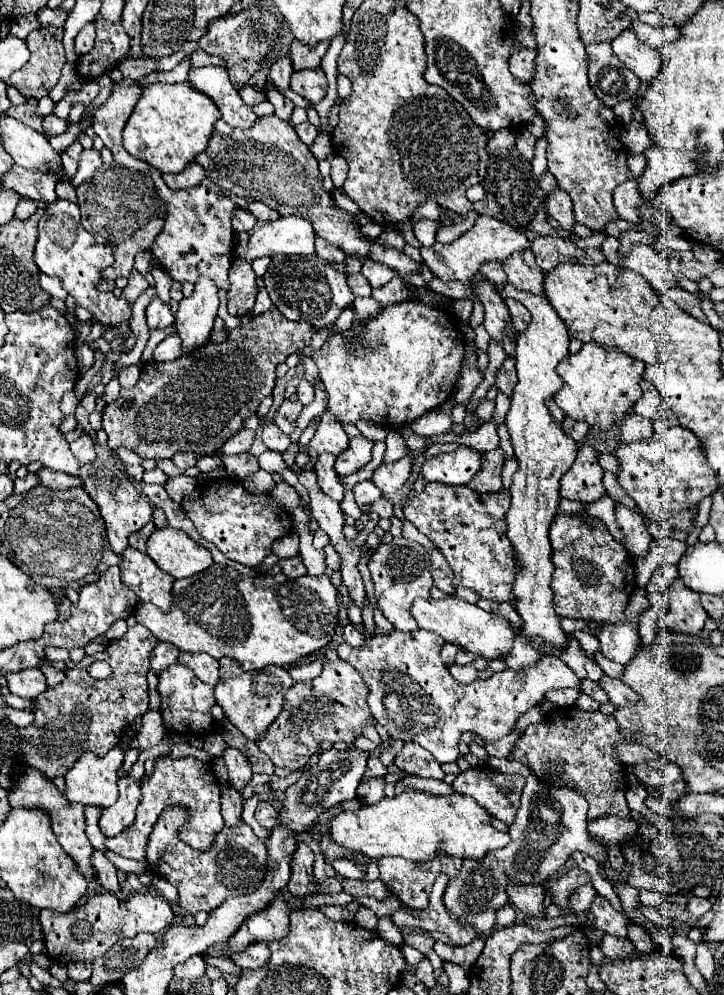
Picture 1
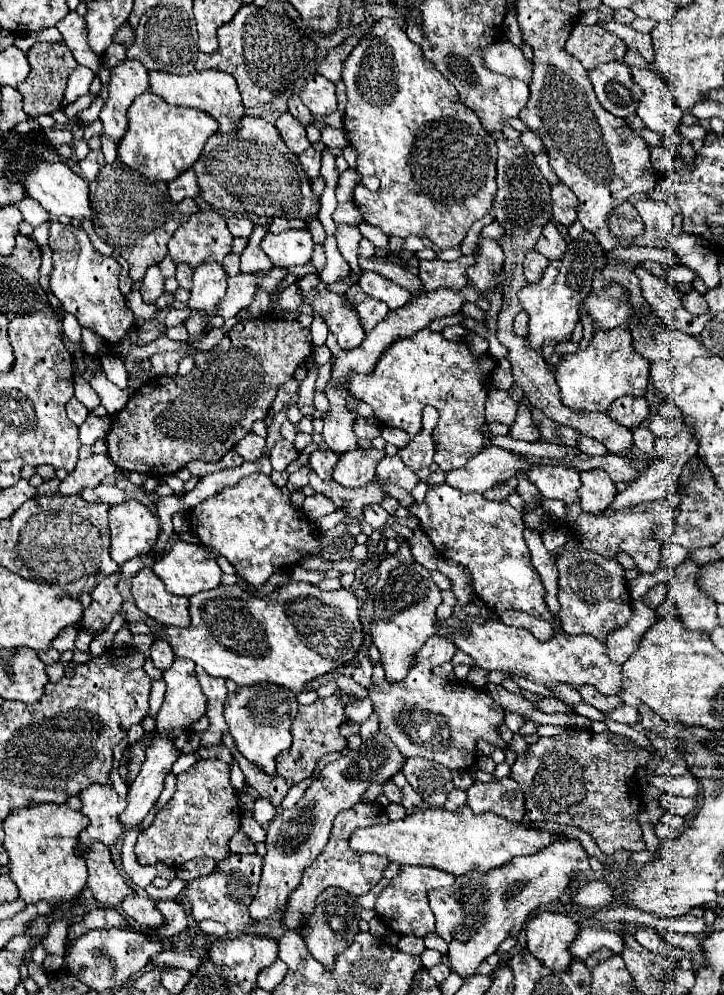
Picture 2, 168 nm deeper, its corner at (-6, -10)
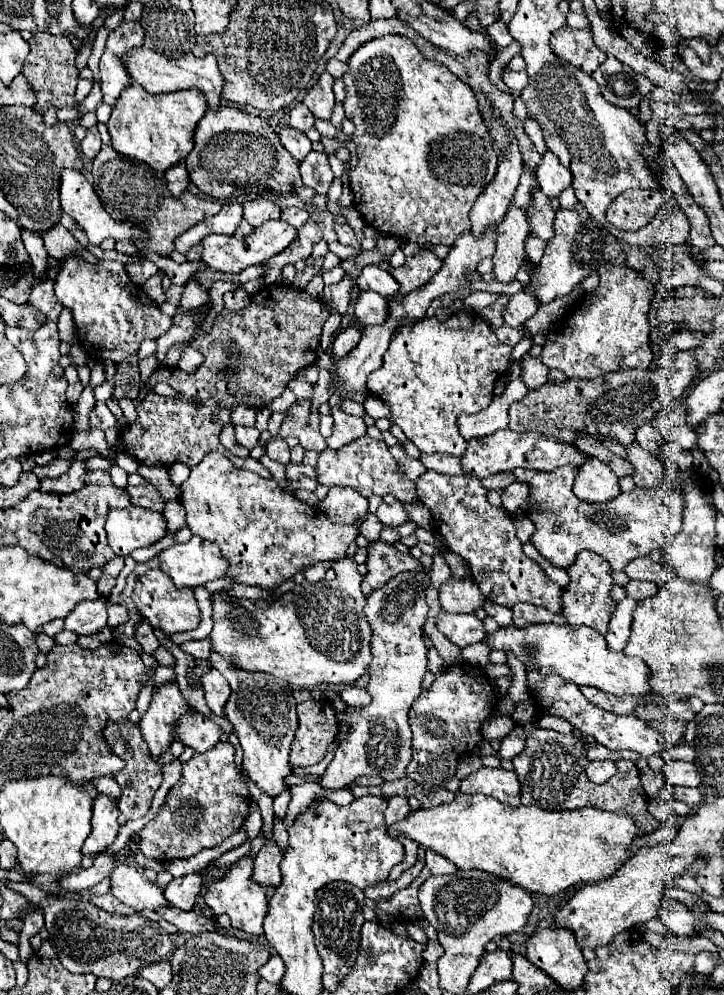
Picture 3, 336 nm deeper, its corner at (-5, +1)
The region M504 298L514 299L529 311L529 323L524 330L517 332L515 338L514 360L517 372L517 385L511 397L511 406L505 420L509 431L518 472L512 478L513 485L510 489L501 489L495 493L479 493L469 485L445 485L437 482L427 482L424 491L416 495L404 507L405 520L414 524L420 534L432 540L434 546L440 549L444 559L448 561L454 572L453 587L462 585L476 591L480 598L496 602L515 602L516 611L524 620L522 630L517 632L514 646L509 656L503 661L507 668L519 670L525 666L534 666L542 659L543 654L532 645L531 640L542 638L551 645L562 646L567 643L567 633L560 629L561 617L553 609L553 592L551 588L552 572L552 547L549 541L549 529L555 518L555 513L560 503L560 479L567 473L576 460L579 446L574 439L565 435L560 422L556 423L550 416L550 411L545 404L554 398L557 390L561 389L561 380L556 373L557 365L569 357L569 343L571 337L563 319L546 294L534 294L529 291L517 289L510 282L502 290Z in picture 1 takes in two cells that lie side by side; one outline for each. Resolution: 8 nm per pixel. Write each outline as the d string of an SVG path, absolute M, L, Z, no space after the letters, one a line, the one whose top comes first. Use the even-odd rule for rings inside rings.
M509 282L504 285L502 295L524 305L530 316L528 326L514 335L517 385L505 420L519 465L518 472L512 478L513 485L509 489L511 505L505 513L505 524L519 565L513 593L516 611L524 620L524 625L517 632L512 651L503 661L507 668L519 670L525 666L534 666L542 659L543 654L530 645L531 640L542 638L556 646L568 642L568 634L560 629L561 617L553 609L551 581L554 564L549 529L560 503L559 481L574 464L580 444L565 435L562 424L552 419L545 404L561 389L556 367L565 357L569 357L571 337L563 319L560 319L546 294L523 291Z
M427 482L424 491L406 503L403 513L405 520L414 524L420 534L424 534L440 549L440 553L454 572L453 587L462 585L476 591L480 598L502 603L515 602L513 586L519 572L515 548L507 536L507 524L505 524L505 513L510 509L510 505L509 489L502 488L495 493L479 493L469 485Z

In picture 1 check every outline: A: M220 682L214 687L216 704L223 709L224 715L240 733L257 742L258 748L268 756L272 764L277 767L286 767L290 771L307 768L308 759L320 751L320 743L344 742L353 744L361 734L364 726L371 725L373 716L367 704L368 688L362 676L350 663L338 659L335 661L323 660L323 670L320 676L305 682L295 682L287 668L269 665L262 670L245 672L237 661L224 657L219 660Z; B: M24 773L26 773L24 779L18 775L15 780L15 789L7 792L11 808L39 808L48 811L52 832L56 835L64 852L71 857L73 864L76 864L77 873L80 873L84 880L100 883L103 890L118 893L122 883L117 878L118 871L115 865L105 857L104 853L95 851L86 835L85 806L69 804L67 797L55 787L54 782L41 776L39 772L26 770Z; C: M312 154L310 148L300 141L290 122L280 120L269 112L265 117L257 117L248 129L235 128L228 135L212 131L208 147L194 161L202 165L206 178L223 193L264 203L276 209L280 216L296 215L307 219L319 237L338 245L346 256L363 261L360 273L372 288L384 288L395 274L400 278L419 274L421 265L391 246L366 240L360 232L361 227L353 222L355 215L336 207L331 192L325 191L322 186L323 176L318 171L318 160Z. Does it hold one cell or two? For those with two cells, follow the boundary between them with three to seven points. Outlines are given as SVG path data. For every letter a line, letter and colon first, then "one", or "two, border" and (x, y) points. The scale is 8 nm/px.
A: two, border (295, 683), (285, 691), (278, 716), (257, 742)
B: two, border (94, 850), (90, 860), (99, 882)
C: two, border (362, 260), (371, 259), (379, 261), (386, 264), (395, 273)

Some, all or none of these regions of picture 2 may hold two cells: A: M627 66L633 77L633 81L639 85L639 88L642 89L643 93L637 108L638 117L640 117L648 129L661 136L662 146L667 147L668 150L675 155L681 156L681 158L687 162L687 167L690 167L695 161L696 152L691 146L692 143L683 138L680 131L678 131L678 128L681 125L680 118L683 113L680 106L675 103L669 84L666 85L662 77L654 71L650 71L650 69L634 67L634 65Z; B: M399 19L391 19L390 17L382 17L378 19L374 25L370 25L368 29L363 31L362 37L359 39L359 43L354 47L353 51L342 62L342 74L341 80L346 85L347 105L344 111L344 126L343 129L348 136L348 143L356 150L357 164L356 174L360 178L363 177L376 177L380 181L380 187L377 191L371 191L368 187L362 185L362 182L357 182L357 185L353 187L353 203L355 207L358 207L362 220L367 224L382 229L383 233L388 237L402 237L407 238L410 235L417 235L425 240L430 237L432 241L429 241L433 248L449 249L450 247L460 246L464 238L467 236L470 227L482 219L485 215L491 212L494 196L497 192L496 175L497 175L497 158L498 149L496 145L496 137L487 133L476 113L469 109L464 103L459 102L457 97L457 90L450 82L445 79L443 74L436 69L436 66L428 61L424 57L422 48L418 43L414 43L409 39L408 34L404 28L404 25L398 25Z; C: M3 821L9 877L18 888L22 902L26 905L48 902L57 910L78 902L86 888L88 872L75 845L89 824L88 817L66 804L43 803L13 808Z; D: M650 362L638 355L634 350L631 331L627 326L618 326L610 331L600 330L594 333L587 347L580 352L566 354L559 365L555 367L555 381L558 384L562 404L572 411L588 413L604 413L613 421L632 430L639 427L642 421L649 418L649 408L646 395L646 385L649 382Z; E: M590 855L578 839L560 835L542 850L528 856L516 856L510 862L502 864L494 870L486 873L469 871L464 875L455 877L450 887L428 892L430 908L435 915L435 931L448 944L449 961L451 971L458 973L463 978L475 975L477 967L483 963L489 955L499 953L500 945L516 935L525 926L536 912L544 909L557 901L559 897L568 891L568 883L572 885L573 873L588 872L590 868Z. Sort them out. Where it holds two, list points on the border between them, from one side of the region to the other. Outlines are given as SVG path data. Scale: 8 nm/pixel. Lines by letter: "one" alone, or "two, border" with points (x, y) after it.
A: one
B: one
C: one
D: two, border (643, 397), (619, 396), (609, 406), (608, 413)
E: one

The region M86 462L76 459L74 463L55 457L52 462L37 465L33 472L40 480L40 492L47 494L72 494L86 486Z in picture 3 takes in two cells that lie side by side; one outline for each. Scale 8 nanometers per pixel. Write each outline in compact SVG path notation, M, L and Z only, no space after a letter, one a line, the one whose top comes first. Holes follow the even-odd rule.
M55 457L52 462L48 462L45 465L37 465L30 472L33 472L39 480L43 480L46 477L57 478L68 472L71 465L72 462L69 460Z
M76 459L68 472L57 477L40 480L40 492L47 494L72 494L86 486L86 462Z

